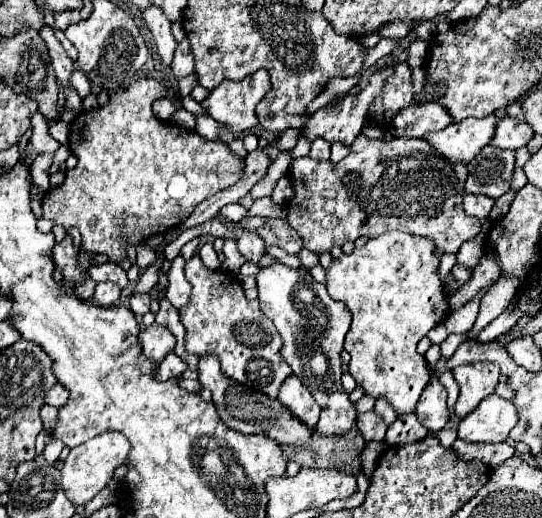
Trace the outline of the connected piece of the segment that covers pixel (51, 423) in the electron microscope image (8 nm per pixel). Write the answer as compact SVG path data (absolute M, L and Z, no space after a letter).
M43 405L43 407L41 407L41 411L39 411L39 413L41 413L41 421L43 421L45 431L55 427L55 423L57 423L57 411L59 411L59 409L49 407L49 405Z

